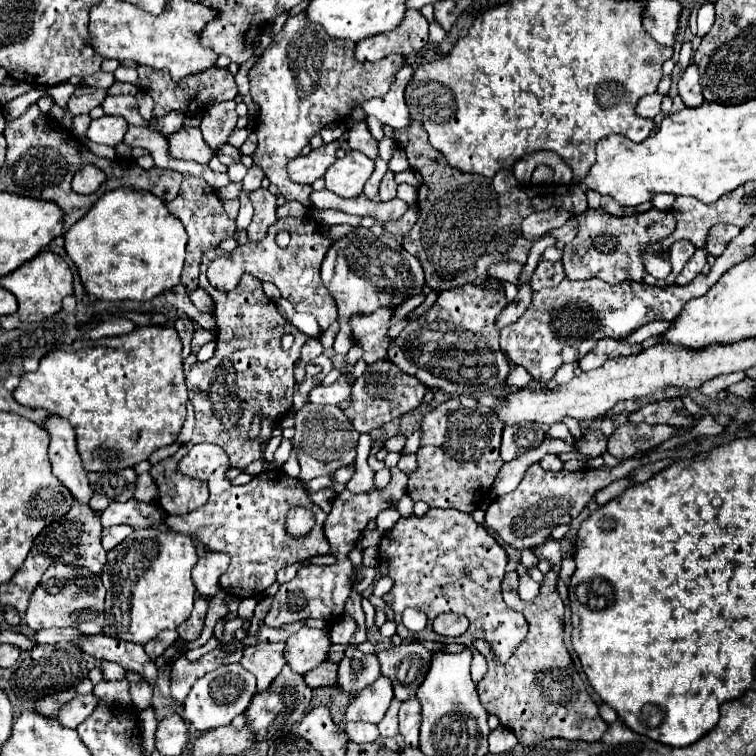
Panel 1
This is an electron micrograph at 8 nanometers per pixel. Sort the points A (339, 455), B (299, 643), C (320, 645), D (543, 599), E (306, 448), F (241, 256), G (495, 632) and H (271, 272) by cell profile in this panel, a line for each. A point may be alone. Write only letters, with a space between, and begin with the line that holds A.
A E
B C
D
F H
G

